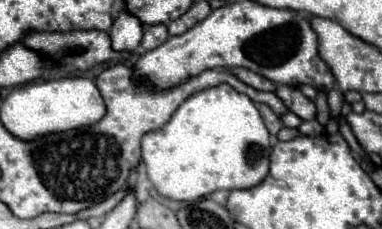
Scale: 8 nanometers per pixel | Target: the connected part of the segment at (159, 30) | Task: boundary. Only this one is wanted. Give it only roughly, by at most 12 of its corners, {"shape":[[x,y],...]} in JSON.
{"shape":[[164,24],[146,26],[142,46],[154,50],[168,38]]}

